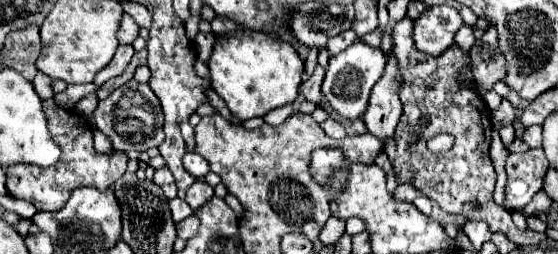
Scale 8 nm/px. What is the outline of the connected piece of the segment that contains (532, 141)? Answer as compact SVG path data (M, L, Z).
M531 125L525 129L523 141L529 145L529 149L541 147L541 125Z

